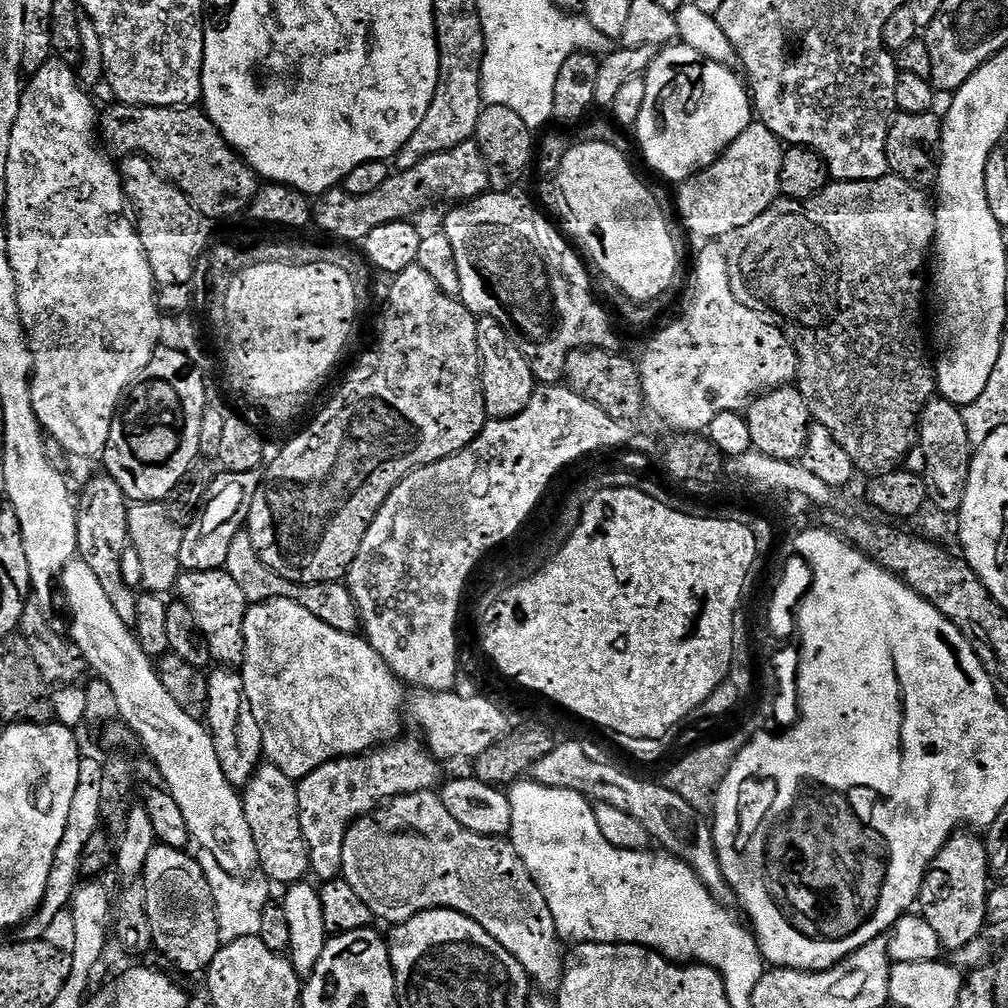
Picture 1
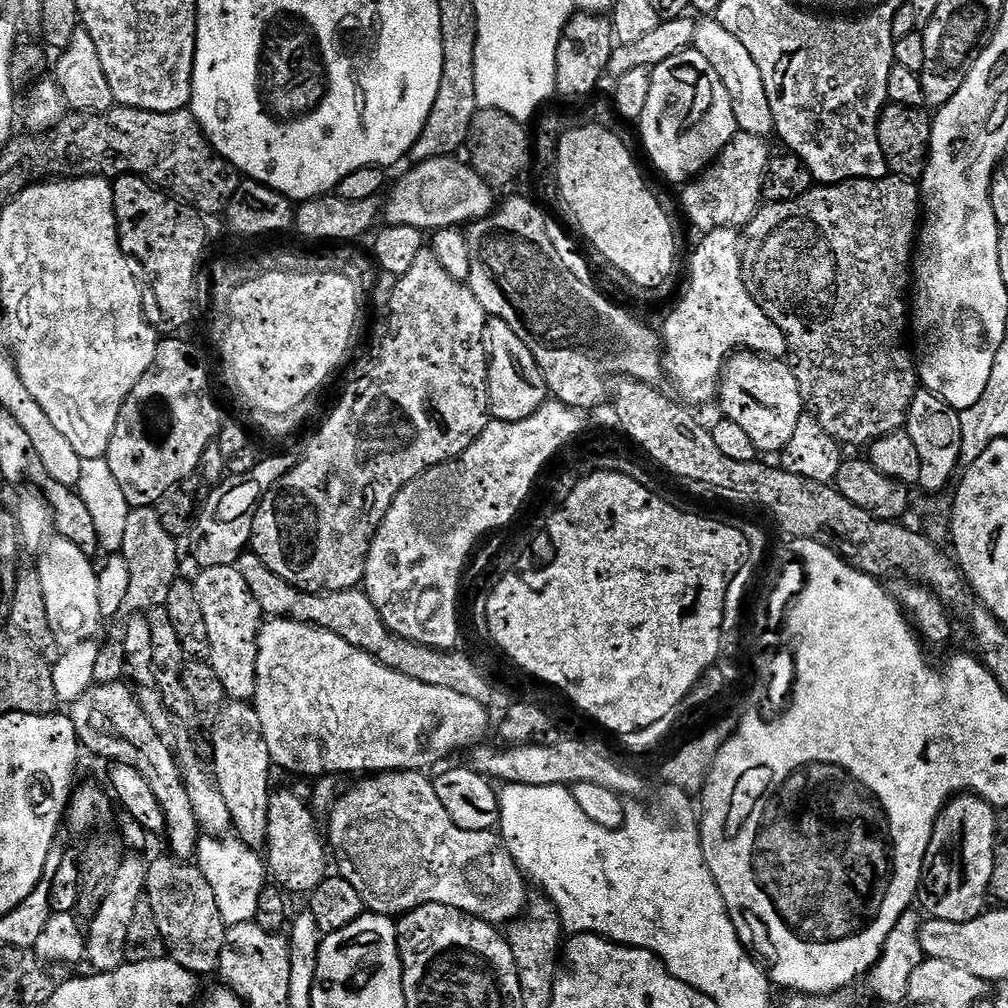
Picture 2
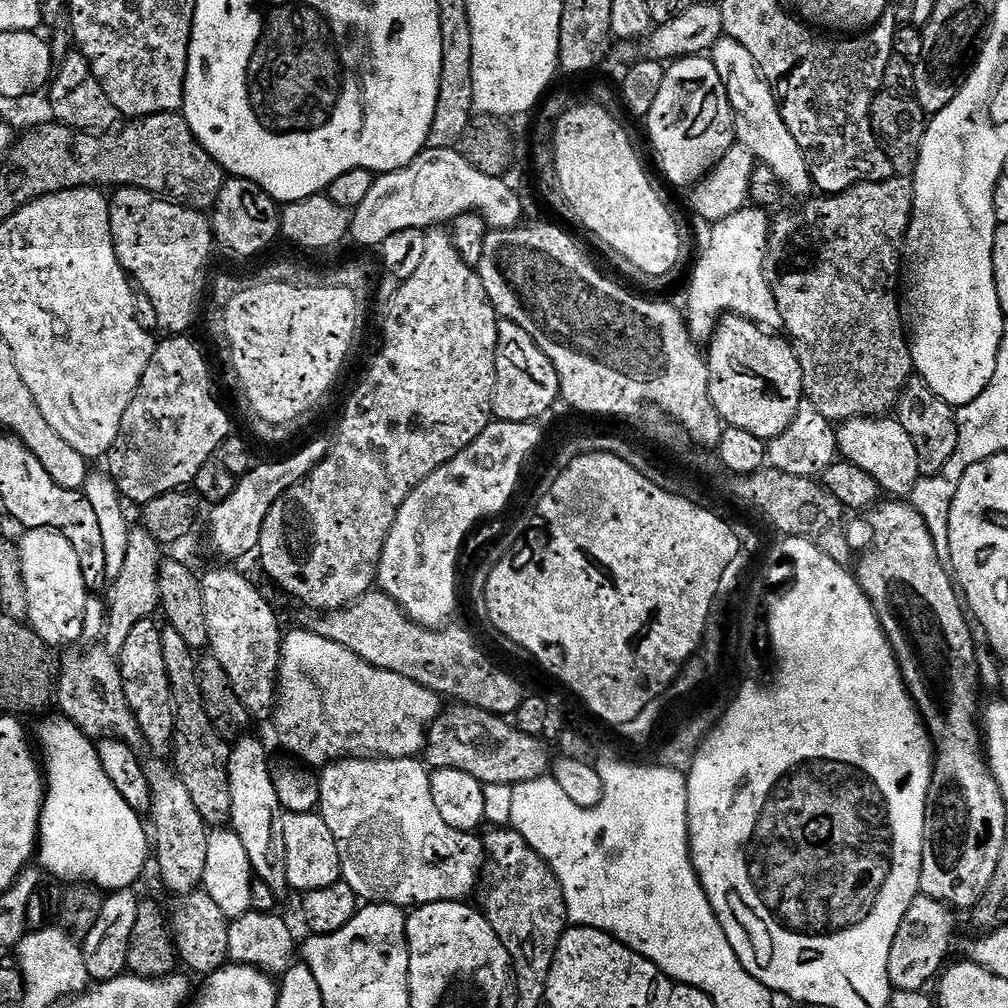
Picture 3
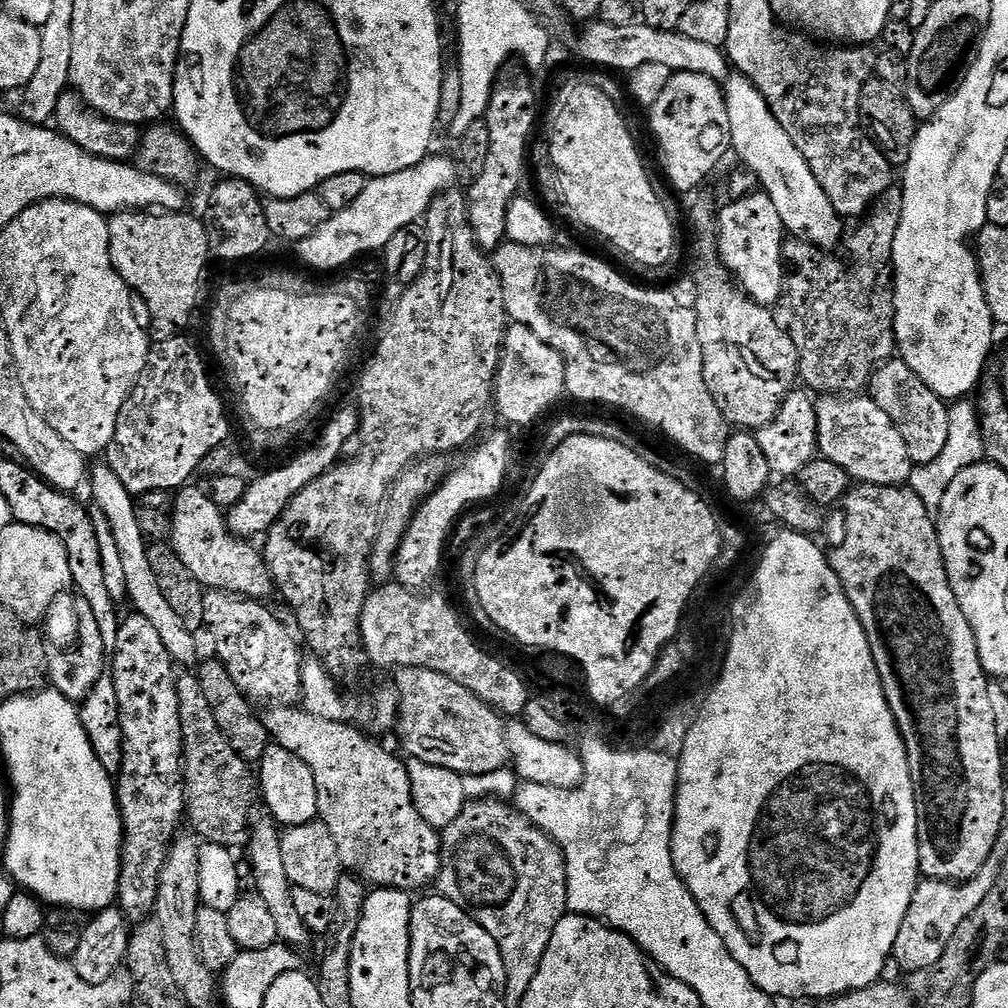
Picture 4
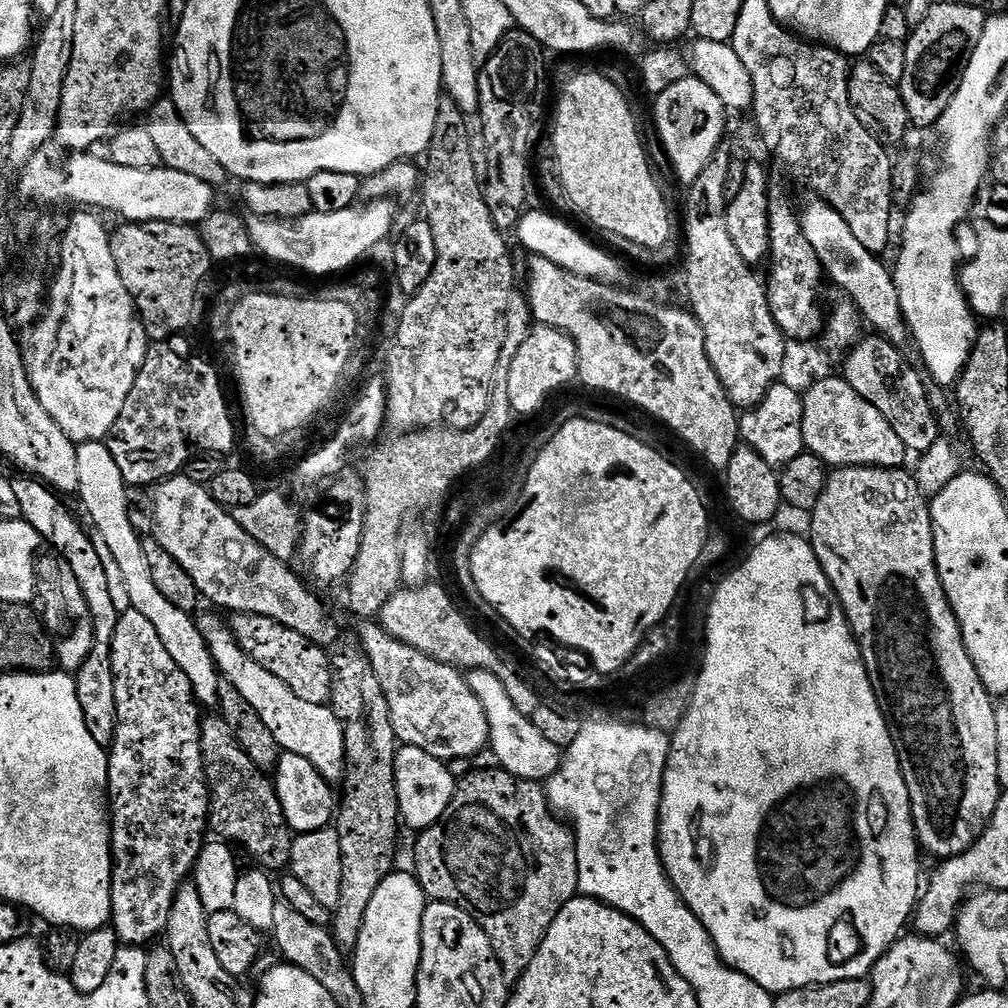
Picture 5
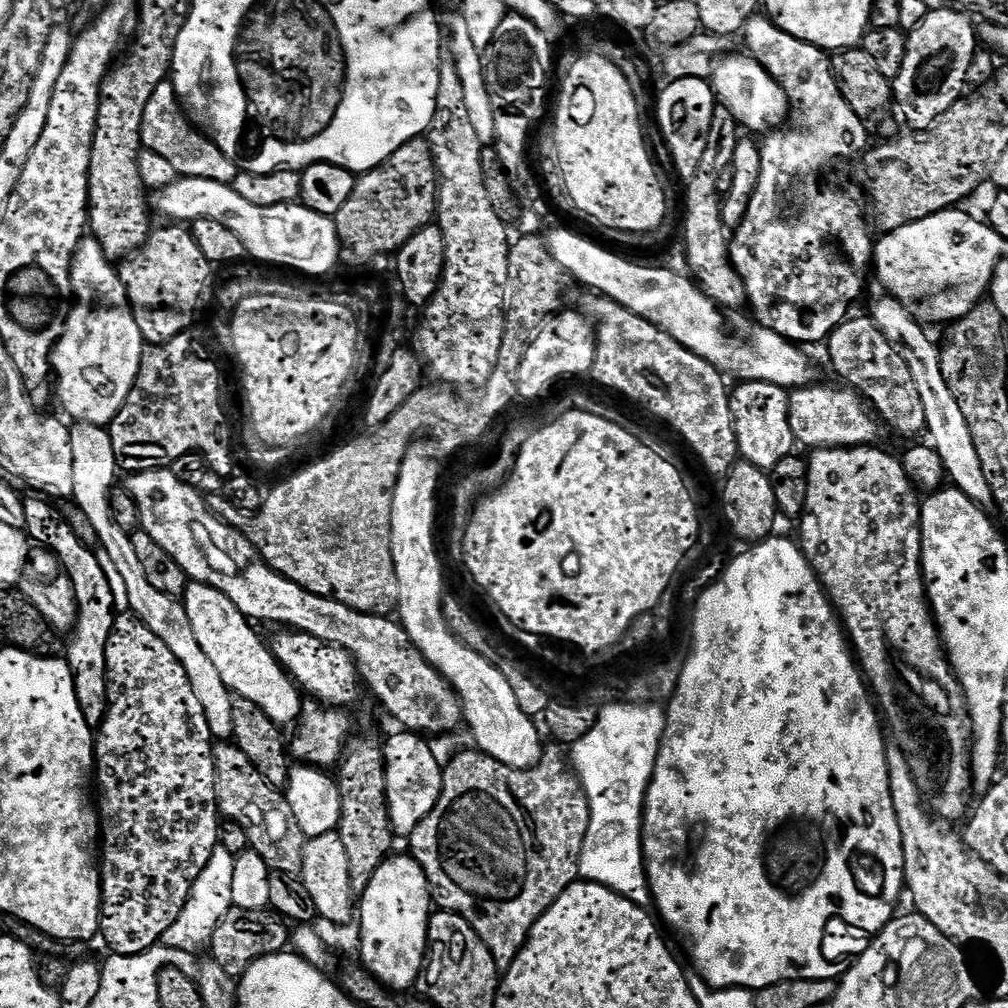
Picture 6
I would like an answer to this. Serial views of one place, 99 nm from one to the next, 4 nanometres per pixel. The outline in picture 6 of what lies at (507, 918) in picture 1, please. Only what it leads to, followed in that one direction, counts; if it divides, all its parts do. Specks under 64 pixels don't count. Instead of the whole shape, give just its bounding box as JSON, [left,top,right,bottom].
[182,583,302,726]

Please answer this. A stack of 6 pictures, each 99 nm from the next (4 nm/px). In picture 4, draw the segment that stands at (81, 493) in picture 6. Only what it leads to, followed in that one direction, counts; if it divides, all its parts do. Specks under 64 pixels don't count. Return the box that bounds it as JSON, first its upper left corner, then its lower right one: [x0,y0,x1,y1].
[92,474,197,665]

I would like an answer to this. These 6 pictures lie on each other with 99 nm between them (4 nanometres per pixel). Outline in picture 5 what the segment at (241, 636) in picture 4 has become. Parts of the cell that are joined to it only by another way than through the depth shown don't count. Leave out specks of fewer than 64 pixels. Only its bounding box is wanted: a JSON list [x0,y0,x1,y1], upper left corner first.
[230,613,332,704]

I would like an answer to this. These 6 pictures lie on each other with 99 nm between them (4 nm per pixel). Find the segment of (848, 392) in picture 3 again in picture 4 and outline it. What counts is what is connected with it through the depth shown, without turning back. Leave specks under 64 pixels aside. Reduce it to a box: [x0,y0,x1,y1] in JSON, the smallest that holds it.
[784,186,904,394]

